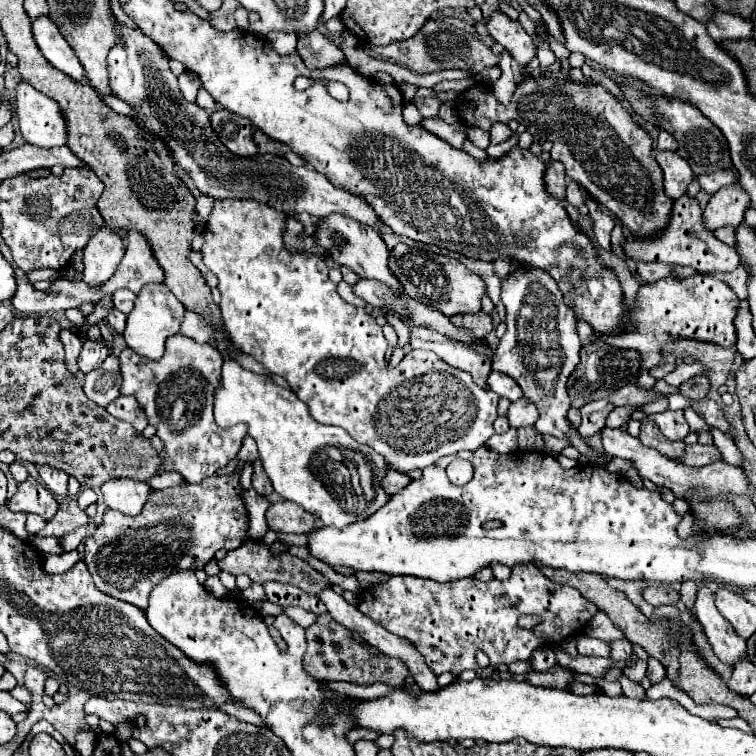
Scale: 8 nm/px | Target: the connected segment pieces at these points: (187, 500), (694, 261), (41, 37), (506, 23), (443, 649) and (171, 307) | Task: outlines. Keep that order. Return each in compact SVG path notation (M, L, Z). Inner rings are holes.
M238 474L210 476L202 484L152 490L136 518L106 510L102 524L86 540L84 550L84 562L94 584L104 594L146 610L156 582L176 570L202 570L216 550L234 550L242 544L248 518L244 518L238 492Z
M682 196L674 202L672 208L672 222L668 224L668 230L660 234L660 238L636 238L636 236L626 236L622 242L622 248L626 252L626 258L632 260L642 260L642 262L652 262L660 260L666 264L680 264L680 266L692 266L698 272L732 272L740 266L738 254L732 246L720 242L706 226L704 226L704 214L698 206L696 198Z
M40 16L32 22L32 34L34 34L34 40L36 40L42 56L54 68L62 70L76 82L84 80L84 70L82 70L76 54L70 50L68 42L62 38L62 34L56 30L54 22L48 16Z
M496 12L488 18L490 36L502 44L518 64L530 64L536 58L536 46L520 22L510 20L506 14Z
M528 564L514 566L512 576L506 582L462 578L460 582L440 584L416 576L388 578L386 582L360 592L358 610L392 634L410 640L434 674L450 672L452 676L460 676L470 664L470 670L478 676L490 678L500 664L530 660L536 648L554 644L546 640L564 640L572 634L582 634L584 626L588 626L590 618L598 612L598 606L584 598L576 588L554 584L538 566ZM522 614L540 616L542 622L532 630L520 628L518 618ZM476 650L482 650L490 658L488 668L478 668Z
M148 284L138 294L138 298L134 302L134 310L128 314L122 336L128 344L128 348L132 348L136 354L146 356L150 360L158 360L164 354L166 338L180 330L182 314L184 314L184 304L164 284Z

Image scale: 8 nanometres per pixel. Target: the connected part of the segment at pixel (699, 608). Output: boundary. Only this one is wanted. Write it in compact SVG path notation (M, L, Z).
M700 586L694 600L694 614L704 626L704 632L718 654L726 664L734 664L740 656L746 656L746 642L732 630L726 618L714 606L714 592L708 586Z

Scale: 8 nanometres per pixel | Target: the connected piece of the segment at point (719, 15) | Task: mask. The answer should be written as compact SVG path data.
M716 10L716 18L712 18L714 22L708 22L708 34L716 40L740 40L740 38L750 38L752 36L752 22L742 18L742 16L734 16L734 14L726 14Z

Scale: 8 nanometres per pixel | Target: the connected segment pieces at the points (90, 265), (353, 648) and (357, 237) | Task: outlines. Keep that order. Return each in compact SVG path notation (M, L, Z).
M102 226L86 244L84 252L84 282L90 286L98 286L106 282L124 256L124 240Z
M328 612L320 614L318 620L306 628L306 654L304 654L304 670L316 680L322 682L350 682L360 686L370 684L388 684L388 686L404 686L404 680L410 676L408 666L400 658L392 658L388 654L374 654L364 642L358 642L352 632L334 618L330 618Z
M330 214L330 218L322 220L320 228L316 230L318 244L322 244L326 250L330 250L330 256L336 264L348 266L352 272L356 272L360 278L370 278L370 280L380 280L384 286L388 286L394 294L400 294L404 288L398 282L398 278L392 274L388 268L390 252L378 232L372 232L372 228L360 226L360 222L352 218L344 218L342 214Z

